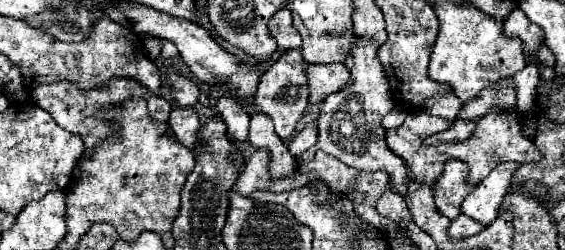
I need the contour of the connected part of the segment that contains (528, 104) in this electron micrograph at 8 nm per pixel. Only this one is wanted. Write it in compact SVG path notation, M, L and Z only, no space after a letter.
M534 63L526 65L518 75L514 75L514 81L516 81L516 93L518 93L518 111L526 115L534 109L536 87L540 83L538 67Z

